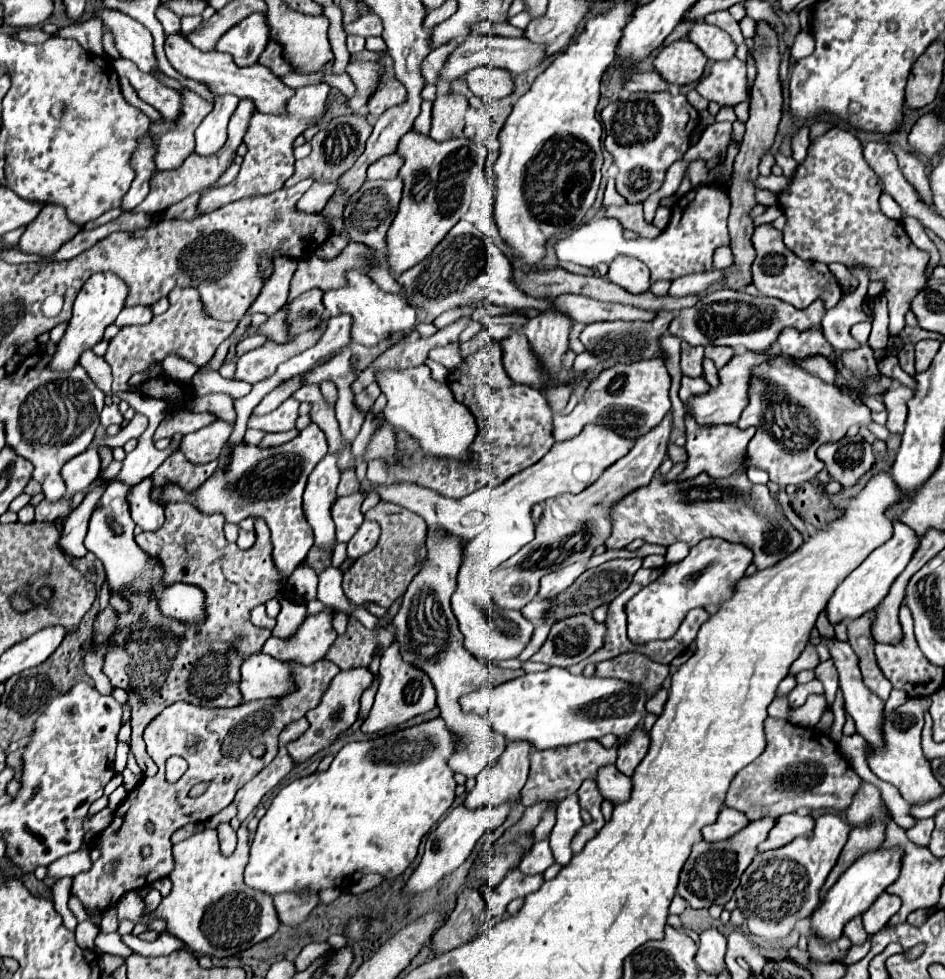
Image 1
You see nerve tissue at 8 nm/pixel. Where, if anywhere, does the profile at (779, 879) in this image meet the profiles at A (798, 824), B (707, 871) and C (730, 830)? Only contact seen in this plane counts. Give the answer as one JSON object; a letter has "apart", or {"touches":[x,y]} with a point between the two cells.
{"A":{"touches":[792,840]},"B":{"touches":[742,874]},"C":"apart"}

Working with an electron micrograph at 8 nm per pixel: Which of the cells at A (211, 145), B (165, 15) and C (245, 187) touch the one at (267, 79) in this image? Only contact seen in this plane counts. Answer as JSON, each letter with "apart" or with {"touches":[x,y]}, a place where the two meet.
{"A":{"touches":[229,93]},"B":{"touches":[174,34]},"C":{"touches":[275,113]}}

